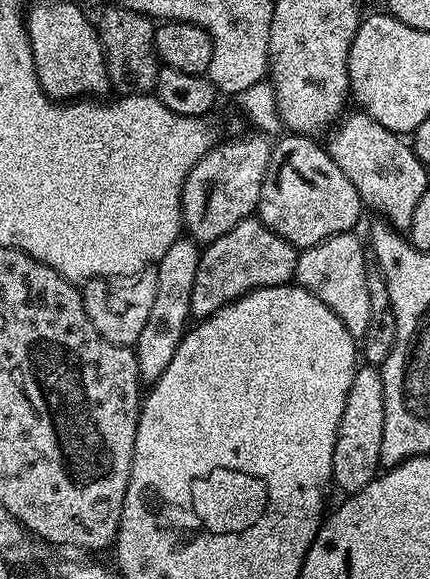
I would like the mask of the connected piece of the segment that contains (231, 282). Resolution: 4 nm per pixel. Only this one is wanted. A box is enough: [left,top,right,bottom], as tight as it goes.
[192,219,300,318]

